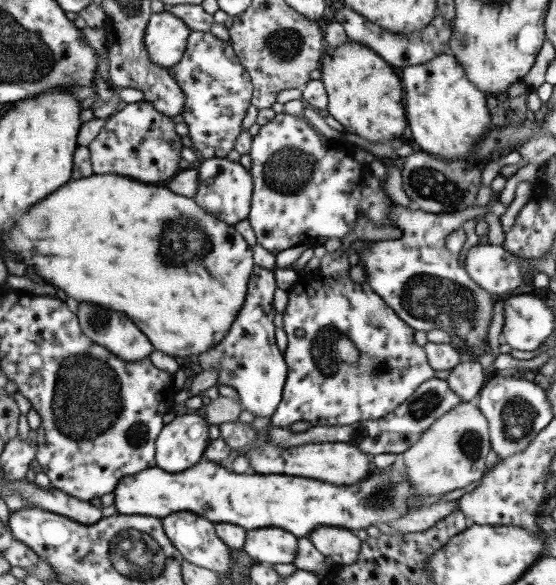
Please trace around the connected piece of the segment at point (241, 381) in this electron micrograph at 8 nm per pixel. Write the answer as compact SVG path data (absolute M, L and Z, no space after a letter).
M254 265L246 285L245 299L223 339L203 355L199 354L199 367L203 371L216 370L216 385L229 386L237 392L241 409L255 417L270 418L280 403L286 379L283 354L275 345L273 336L272 305L276 283L274 273Z

